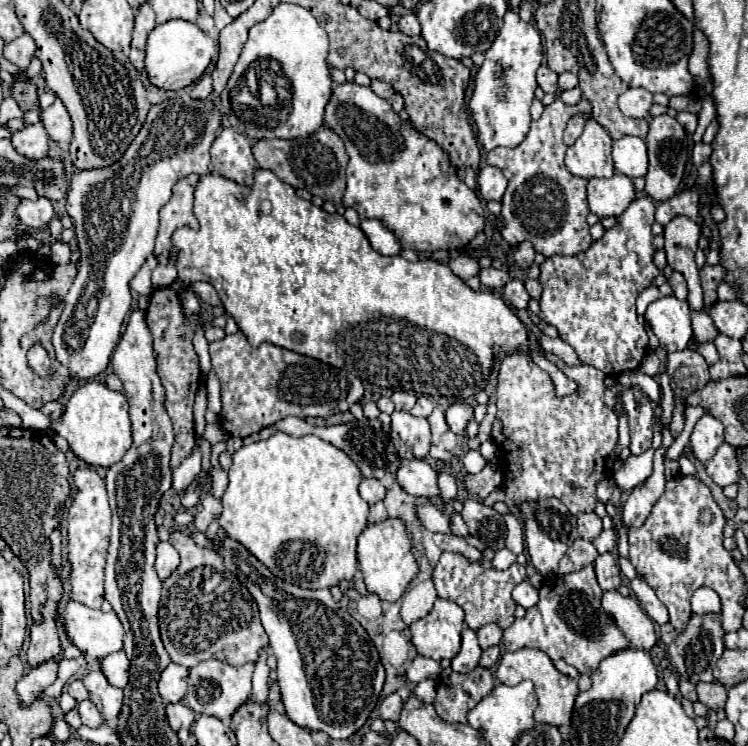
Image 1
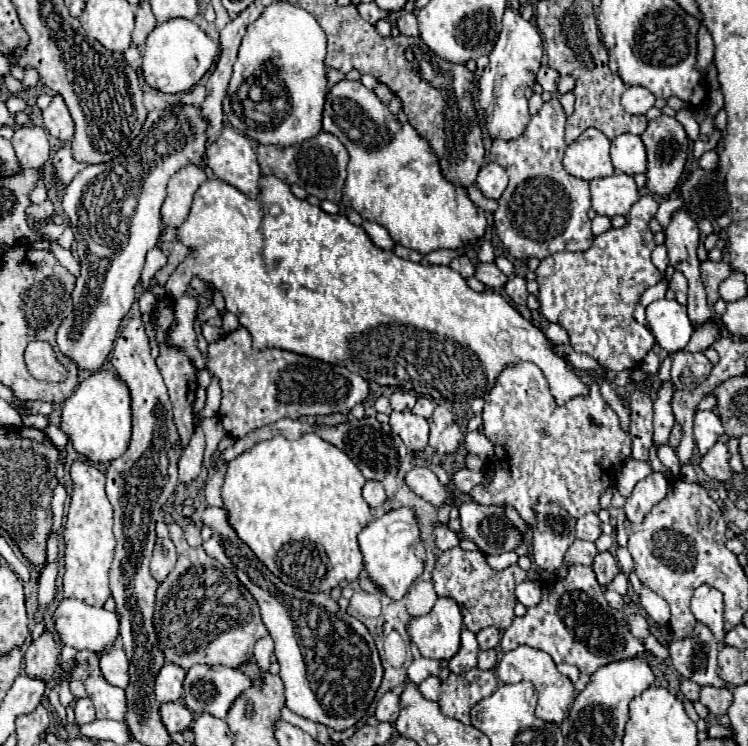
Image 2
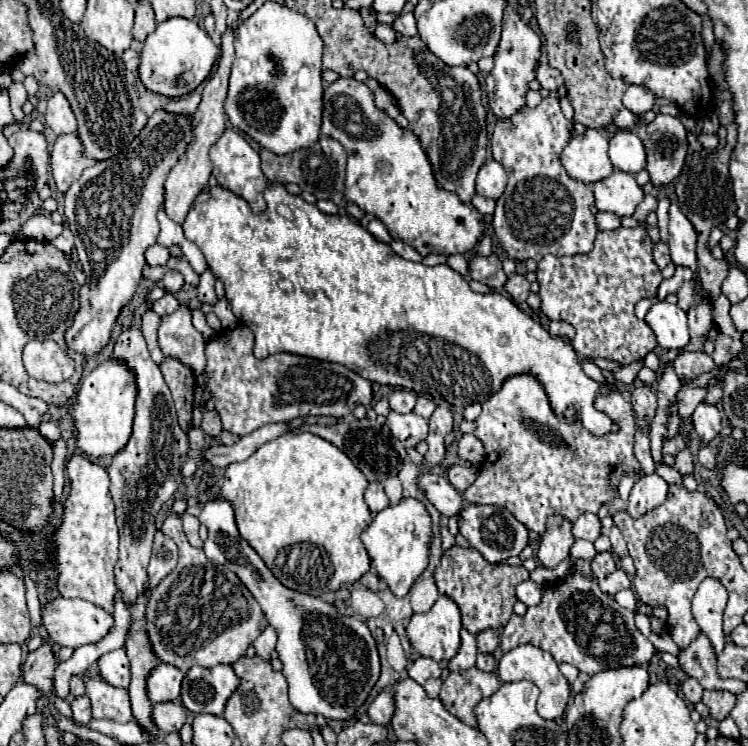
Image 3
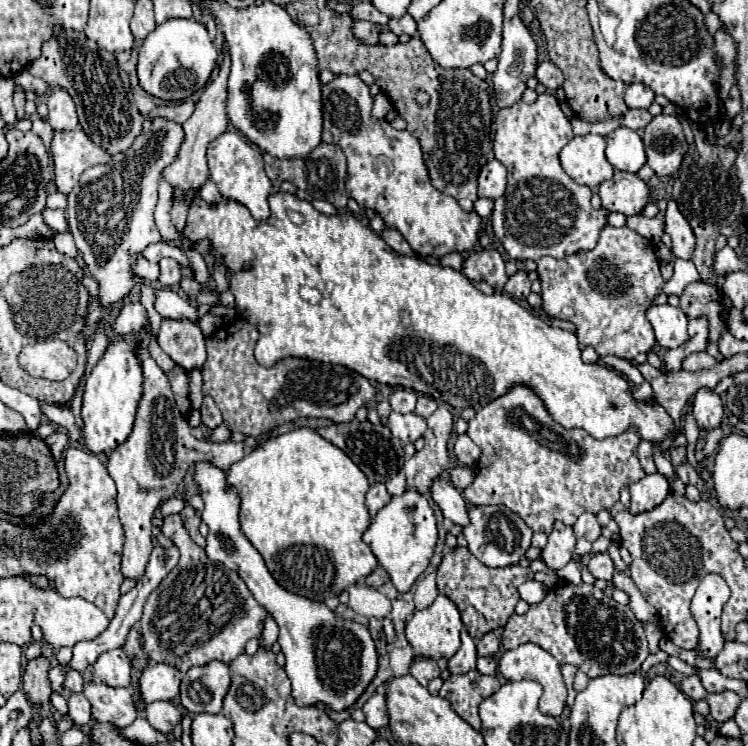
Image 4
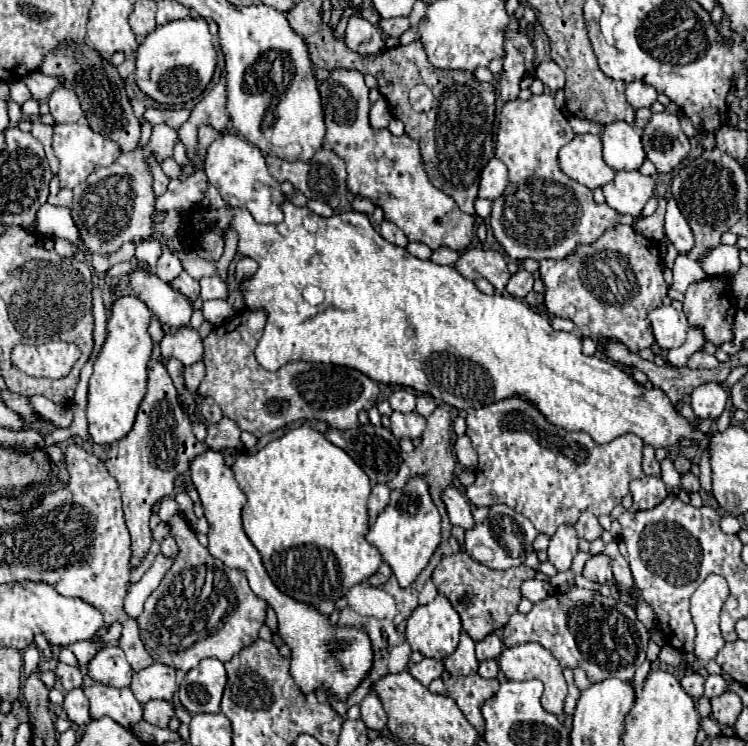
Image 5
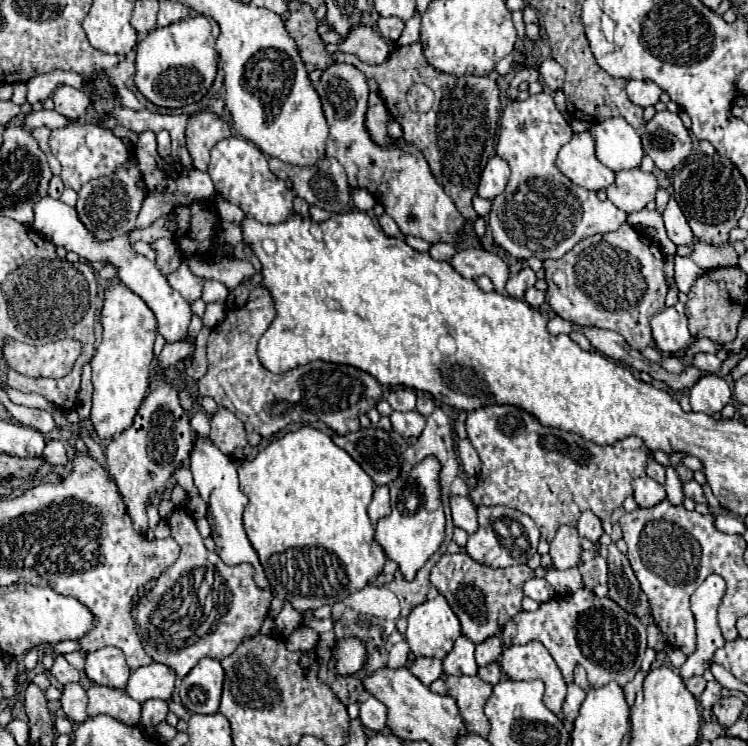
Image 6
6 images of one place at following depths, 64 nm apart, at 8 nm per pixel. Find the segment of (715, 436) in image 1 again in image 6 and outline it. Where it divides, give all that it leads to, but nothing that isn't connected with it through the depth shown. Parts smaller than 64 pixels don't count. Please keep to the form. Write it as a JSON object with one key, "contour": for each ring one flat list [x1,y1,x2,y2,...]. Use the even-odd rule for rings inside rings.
{"contour":[[706,374,702,376,692,388,690,388,690,404,694,412,704,412,704,414,716,414,724,408,724,404,730,402,732,390,728,382,720,376]]}

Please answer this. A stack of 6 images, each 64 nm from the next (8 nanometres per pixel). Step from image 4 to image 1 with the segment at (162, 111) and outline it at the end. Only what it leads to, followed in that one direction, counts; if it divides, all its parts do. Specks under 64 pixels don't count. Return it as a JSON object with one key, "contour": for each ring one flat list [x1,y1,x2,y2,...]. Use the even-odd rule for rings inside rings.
{"contour":[[204,74,204,76,194,84,190,96,196,98,196,100,206,100,206,98,210,96,210,92,212,92,212,78,210,78,210,74]]}

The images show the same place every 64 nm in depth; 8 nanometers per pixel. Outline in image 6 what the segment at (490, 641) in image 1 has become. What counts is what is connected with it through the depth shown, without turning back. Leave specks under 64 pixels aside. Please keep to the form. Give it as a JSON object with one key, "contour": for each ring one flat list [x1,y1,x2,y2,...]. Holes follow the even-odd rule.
{"contour":[[492,636,476,646,476,664,488,666,492,662,498,662,500,654,502,654,502,642,498,636]]}

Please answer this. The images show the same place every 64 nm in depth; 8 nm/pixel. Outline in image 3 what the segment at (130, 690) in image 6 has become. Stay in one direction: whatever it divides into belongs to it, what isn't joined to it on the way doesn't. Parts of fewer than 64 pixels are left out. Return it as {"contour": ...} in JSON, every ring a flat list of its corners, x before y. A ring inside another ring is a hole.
{"contour":[[158,664,146,678,150,702,172,702,180,696,180,682,184,674,170,664]]}

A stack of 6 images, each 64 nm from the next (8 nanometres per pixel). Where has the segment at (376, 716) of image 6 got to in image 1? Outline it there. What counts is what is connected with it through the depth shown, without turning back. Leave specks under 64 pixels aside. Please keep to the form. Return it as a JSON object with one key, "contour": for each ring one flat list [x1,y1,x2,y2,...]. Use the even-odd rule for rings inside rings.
{"contour":[[396,692,382,700,382,704,380,704,380,718,382,720,396,722,400,718,400,712,402,712,402,698]]}

